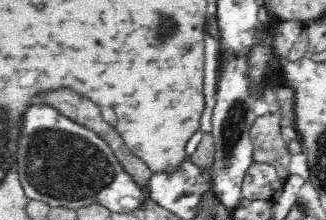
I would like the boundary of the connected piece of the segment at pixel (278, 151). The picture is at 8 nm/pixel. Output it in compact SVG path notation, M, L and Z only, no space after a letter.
M267 113L259 116L249 133L253 144L253 162L274 165L278 176L285 179L290 175L287 141L282 139L278 114Z

